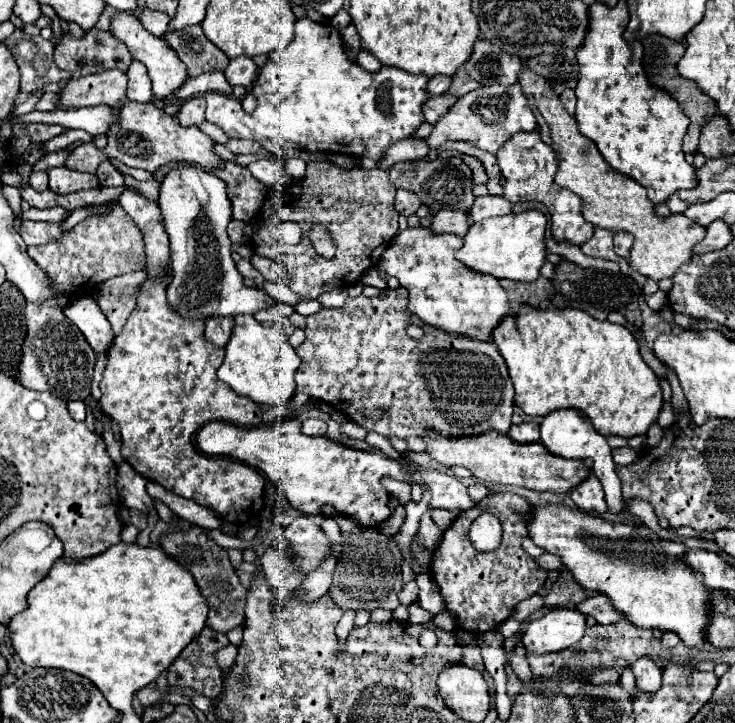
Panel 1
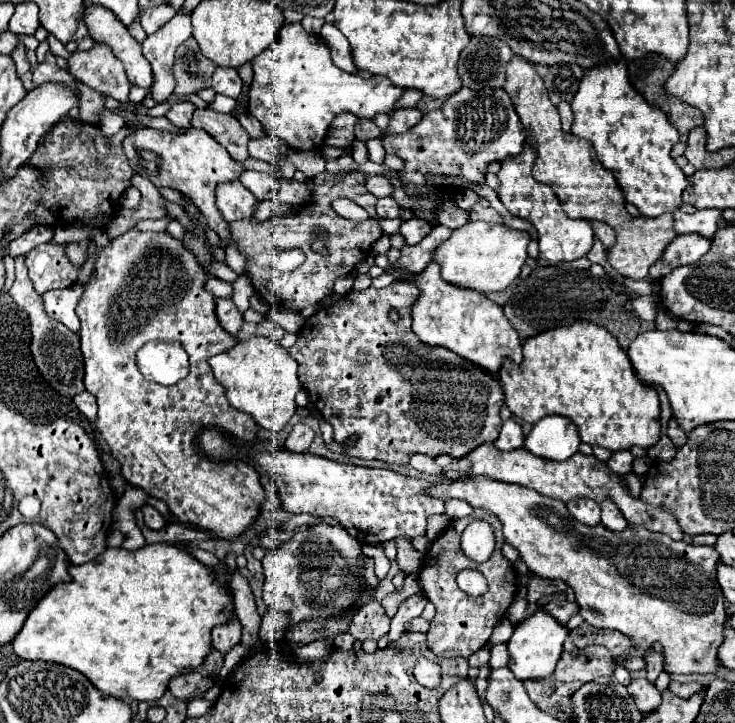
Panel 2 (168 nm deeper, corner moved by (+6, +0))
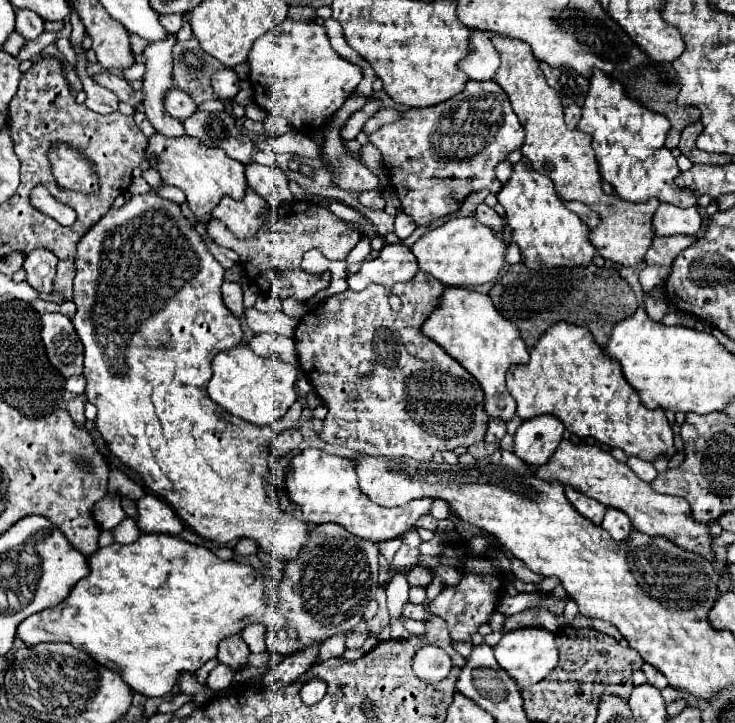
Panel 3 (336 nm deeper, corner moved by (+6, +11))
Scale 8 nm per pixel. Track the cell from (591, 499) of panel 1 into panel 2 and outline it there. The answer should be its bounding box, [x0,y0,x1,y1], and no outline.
[566,498,600,524]

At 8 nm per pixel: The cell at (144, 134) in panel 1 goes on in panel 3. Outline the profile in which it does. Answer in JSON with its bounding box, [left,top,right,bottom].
[146,133,248,215]

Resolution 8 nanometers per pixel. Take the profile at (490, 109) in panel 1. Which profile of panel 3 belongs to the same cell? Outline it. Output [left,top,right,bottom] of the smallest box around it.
[368,81,524,225]

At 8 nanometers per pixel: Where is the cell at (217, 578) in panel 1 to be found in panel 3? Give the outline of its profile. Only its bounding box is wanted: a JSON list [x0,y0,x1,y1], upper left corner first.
[218,635,250,671]

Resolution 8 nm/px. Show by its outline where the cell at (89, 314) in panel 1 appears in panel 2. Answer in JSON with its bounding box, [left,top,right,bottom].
[44,284,84,332]

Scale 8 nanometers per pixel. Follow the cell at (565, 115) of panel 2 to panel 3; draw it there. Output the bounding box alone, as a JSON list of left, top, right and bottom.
[564,105,582,129]

